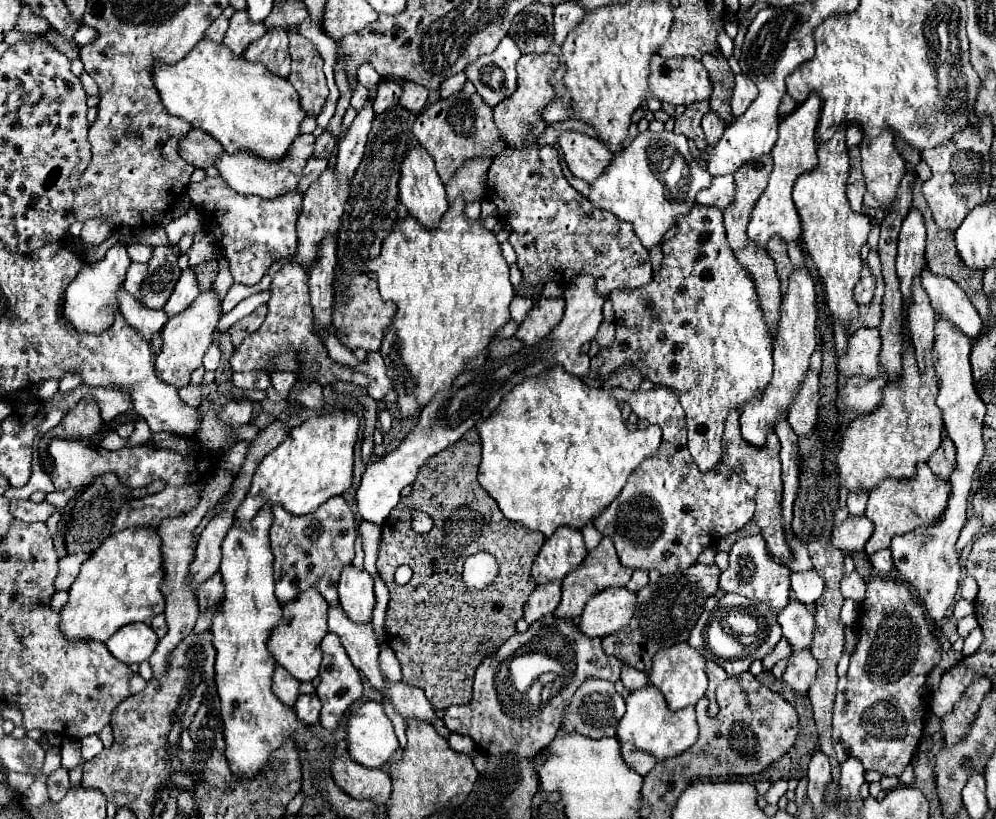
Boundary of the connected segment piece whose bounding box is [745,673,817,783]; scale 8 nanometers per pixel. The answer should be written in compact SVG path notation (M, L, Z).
M761 673L761 675L757 675L757 679L761 681L761 683L765 683L769 689L773 689L773 691L777 691L785 701L789 701L795 709L797 709L797 713L799 713L799 735L797 735L797 743L781 757L781 759L777 759L777 763L771 763L765 771L761 771L761 773L757 773L757 775L751 775L751 777L745 777L749 783L757 783L757 781L779 781L779 779L801 779L801 777L805 777L807 775L807 763L809 763L809 759L813 757L813 753L815 753L815 749L817 749L817 729L815 729L815 721L813 721L813 711L811 711L811 703L809 703L809 699L807 699L807 695L799 695L799 693L795 693L789 685L785 685L785 683L779 683L771 673Z

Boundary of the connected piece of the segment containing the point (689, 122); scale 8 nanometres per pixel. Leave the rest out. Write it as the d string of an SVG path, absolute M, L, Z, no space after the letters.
M699 101L685 107L683 115L675 115L675 129L677 133L687 135L687 139L693 139L697 147L701 147L701 119L709 111L707 101Z

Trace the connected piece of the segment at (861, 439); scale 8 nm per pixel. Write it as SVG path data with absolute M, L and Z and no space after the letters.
M905 341L901 379L889 381L889 385L883 389L879 409L875 413L857 417L853 423L849 423L841 437L841 449L837 453L839 487L845 487L847 491L871 491L887 477L913 479L917 475L917 463L927 461L941 445L943 419L939 407L935 405L939 383L933 367L933 355L925 355L925 363L925 375L921 375L915 363L913 347Z

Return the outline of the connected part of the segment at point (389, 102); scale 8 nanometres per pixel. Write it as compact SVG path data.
M391 79L379 81L377 97L373 101L375 115L379 115L379 111L385 111L385 109L393 107L393 103L399 103L399 97L401 97L401 85L397 81L391 81Z

